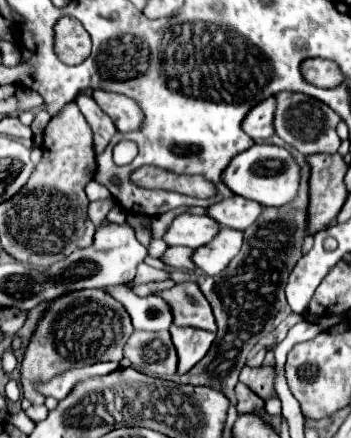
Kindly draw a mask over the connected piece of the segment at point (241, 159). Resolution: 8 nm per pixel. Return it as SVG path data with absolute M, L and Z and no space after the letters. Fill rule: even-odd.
M252 145L250 149L238 153L230 165L222 171L222 183L240 197L252 199L260 205L286 205L288 201L294 199L294 193L298 191L298 179L300 179L300 171L298 165L294 161L294 157L276 145Z

